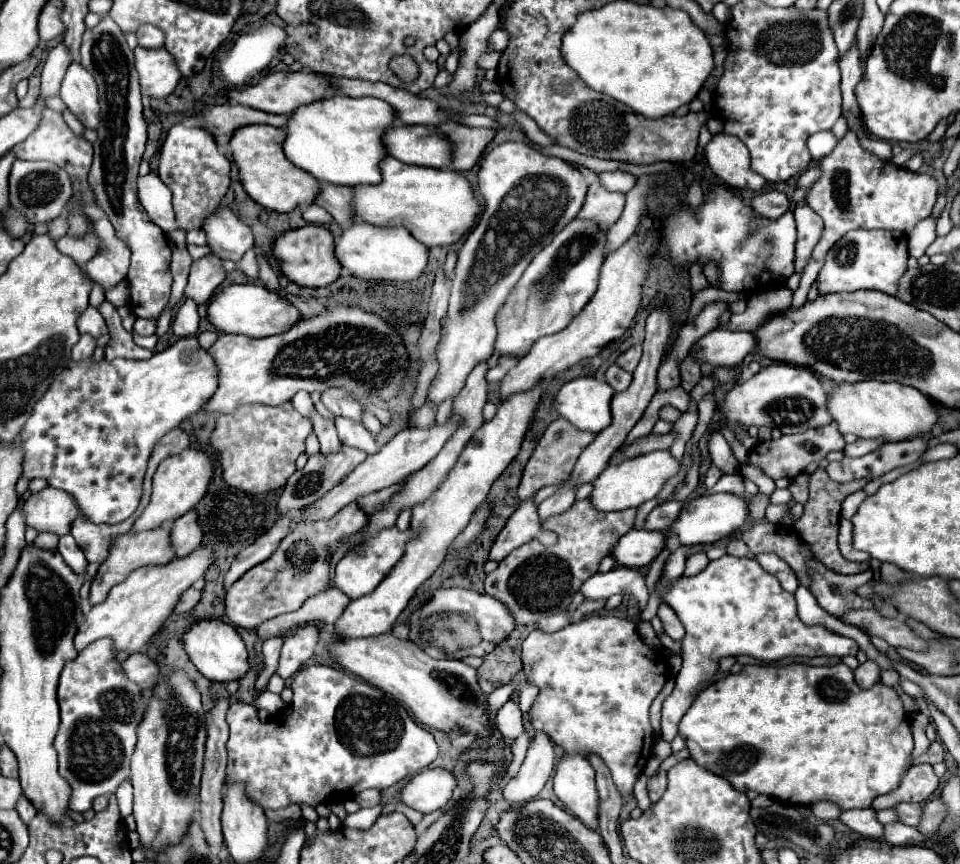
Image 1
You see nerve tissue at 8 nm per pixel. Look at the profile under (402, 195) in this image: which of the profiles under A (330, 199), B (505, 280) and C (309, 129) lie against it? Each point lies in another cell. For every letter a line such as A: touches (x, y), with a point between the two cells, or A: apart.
A: touches (350, 205)
B: touches (476, 217)
C: touches (380, 174)

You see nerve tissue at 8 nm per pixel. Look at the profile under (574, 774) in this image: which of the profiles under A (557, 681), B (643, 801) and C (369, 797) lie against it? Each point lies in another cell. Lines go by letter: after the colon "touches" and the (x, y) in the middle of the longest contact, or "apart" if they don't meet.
A: touches (575, 754)
B: apart
C: apart

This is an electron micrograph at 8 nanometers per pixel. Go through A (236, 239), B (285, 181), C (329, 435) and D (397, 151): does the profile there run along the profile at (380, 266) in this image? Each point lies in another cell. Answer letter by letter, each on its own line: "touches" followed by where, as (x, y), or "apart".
A: apart
B: apart
C: apart
D: apart

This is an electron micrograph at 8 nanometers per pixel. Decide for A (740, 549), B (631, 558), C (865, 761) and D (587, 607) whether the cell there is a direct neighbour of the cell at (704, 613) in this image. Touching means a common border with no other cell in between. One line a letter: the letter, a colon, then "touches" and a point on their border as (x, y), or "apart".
A: touches (736, 556)
B: apart
C: touches (684, 714)
D: apart

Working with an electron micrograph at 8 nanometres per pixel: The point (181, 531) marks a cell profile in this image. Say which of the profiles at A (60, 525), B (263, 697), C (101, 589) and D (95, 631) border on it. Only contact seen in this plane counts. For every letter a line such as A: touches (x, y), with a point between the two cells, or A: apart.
A: apart
B: apart
C: touches (171, 540)
D: touches (189, 552)

